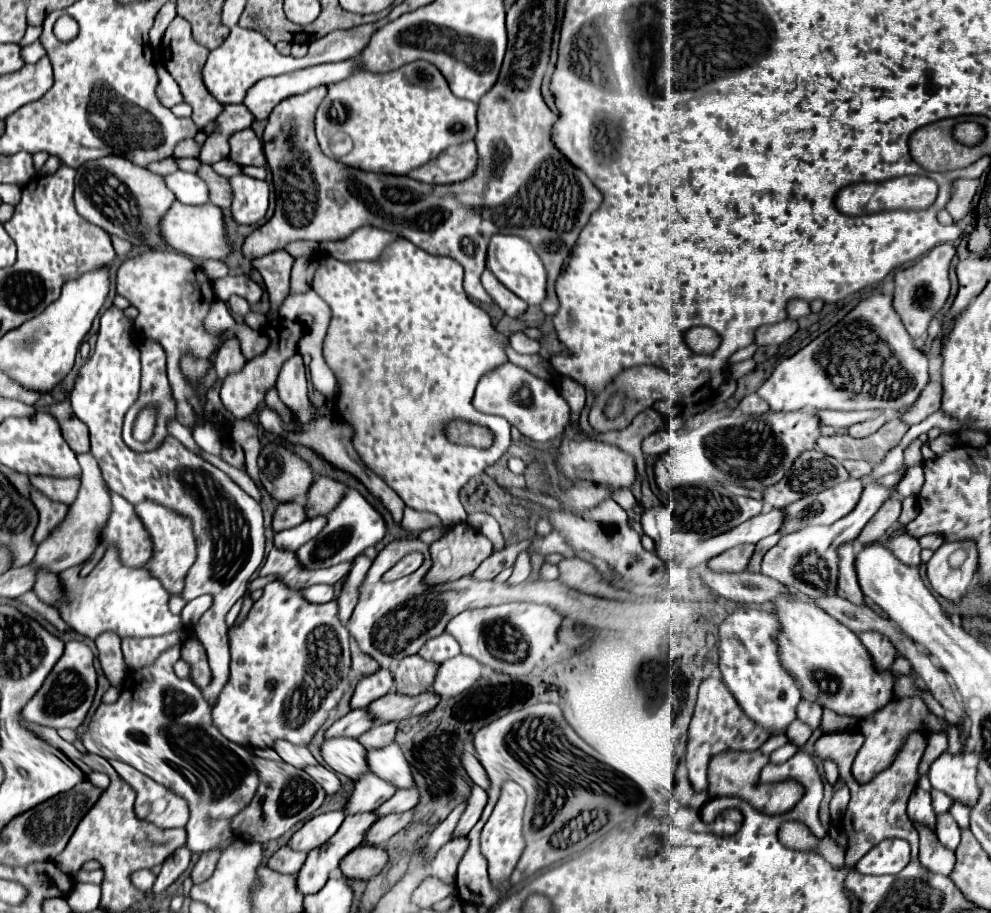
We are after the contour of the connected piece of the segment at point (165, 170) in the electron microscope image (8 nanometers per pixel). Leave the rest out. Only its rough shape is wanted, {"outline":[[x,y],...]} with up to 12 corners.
{"outline":[[162,160],[152,164],[150,170],[168,176],[176,172],[176,160]]}

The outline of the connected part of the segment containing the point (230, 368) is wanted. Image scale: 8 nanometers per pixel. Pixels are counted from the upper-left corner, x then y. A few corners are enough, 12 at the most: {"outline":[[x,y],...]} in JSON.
{"outline":[[236,338],[224,340],[214,358],[216,382],[240,372],[246,360]]}

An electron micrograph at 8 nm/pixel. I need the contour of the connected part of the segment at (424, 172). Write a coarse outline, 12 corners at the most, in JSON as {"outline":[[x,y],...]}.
{"outline":[[472,142],[444,150],[408,176],[456,184],[474,176]]}

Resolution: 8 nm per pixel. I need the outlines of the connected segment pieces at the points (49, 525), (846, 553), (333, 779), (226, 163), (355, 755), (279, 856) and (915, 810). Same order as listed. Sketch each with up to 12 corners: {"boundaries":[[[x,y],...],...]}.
{"boundaries":[[[36,486],[30,498],[39,513],[32,542],[42,544],[68,516],[70,506],[50,500]],[[856,544],[840,548],[838,596],[864,606],[854,572]],[[324,766],[306,768],[326,794],[342,788],[338,776]],[[228,158],[216,162],[214,170],[224,178],[242,172],[238,164]],[[328,738],[322,758],[334,772],[358,780],[368,750],[356,738]],[[284,846],[268,860],[280,874],[296,874],[308,852]],[[916,788],[908,802],[910,820],[936,826],[930,794]]]}

